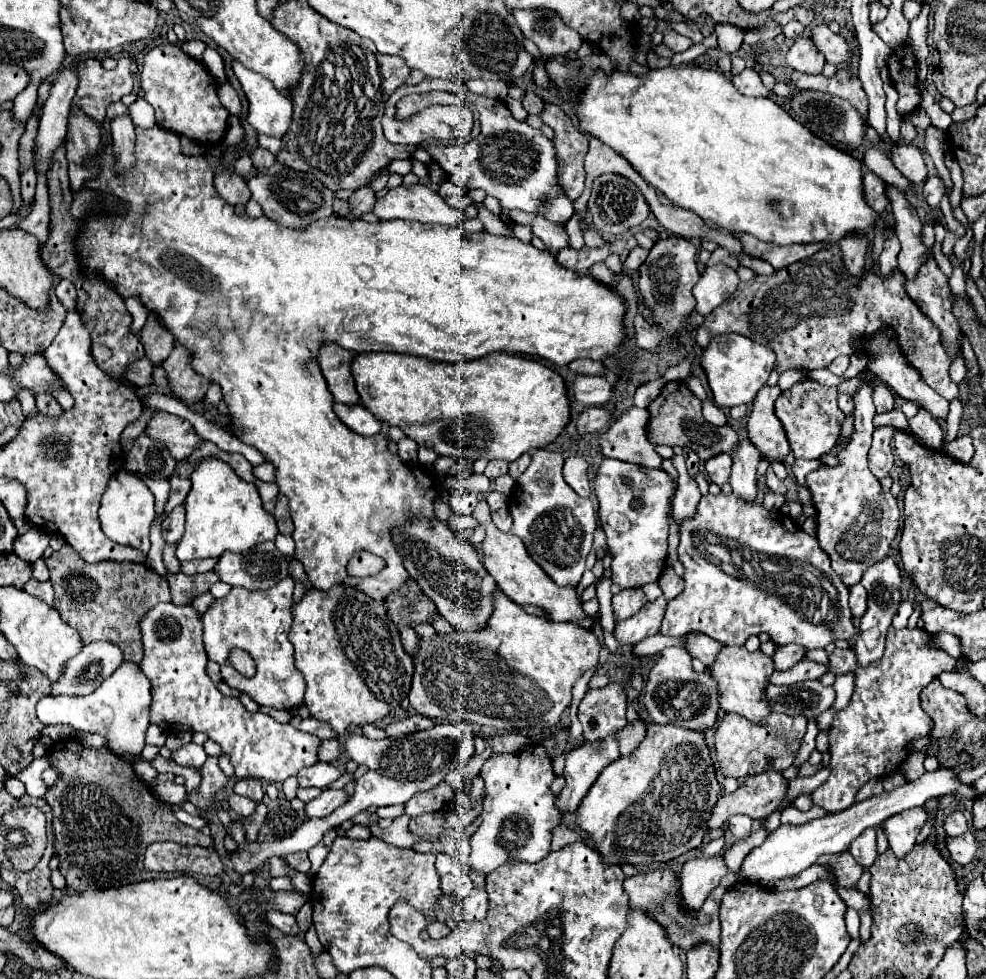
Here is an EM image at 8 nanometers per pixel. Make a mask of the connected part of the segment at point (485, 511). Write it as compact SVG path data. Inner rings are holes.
M481 499L473 511L473 517L477 519L477 523L481 527L485 527L485 539L481 543L481 563L487 569L487 573L495 579L497 587L515 603L525 605L537 605L547 613L547 619L551 621L577 621L587 617L581 609L581 603L575 595L575 587L559 587L551 581L551 577L547 577L543 573L543 569L529 557L523 541L519 541L519 537L511 535L511 533L503 533L499 531L493 523L491 523L491 515L489 515L489 507L487 503Z

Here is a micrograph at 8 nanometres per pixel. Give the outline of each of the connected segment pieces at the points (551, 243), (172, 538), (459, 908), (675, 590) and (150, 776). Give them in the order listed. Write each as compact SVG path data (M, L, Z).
M535 215L531 221L531 231L547 245L547 249L551 249L551 253L557 253L569 245L569 235L565 233L565 227L561 223L549 223Z
M179 505L179 507L175 507L171 513L167 513L163 517L161 535L163 535L165 543L175 545L183 537L183 529L185 529L185 507Z
M473 889L471 895L457 899L457 905L449 913L455 921L483 921L487 915L487 893L485 889Z
M665 567L657 583L663 589L665 599L673 599L683 591L683 579L673 571L673 567Z
M139 761L139 763L135 763L135 775L139 779L143 779L145 783L151 783L157 777L157 769L147 761Z

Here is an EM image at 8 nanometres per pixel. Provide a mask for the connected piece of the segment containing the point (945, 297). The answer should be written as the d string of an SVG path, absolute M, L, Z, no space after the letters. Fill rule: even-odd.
M927 257L927 261L919 267L915 279L905 281L905 291L917 303L917 307L933 321L933 325L941 329L947 353L951 357L957 357L957 337L961 329L959 321L951 313L951 289L947 277L941 273L933 257Z

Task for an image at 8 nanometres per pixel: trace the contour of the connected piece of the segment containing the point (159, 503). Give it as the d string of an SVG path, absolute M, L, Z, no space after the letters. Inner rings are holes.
M143 477L141 479L153 489L153 495L155 495L155 517L161 517L165 513L165 503L167 503L167 497L171 490L169 481L151 481L149 477Z

